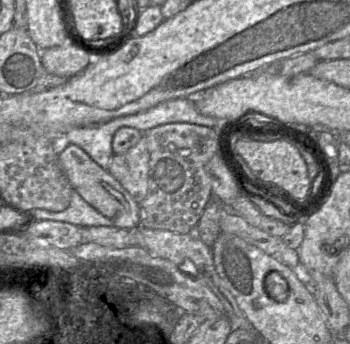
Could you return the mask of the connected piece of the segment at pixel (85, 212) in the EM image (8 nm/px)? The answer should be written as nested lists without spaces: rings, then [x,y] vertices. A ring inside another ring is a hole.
[[[72,190],[68,207],[59,212],[51,212],[45,209],[33,209],[26,214],[28,222],[35,221],[59,221],[70,223],[79,227],[112,226],[111,220],[98,212],[87,203],[83,197]]]

